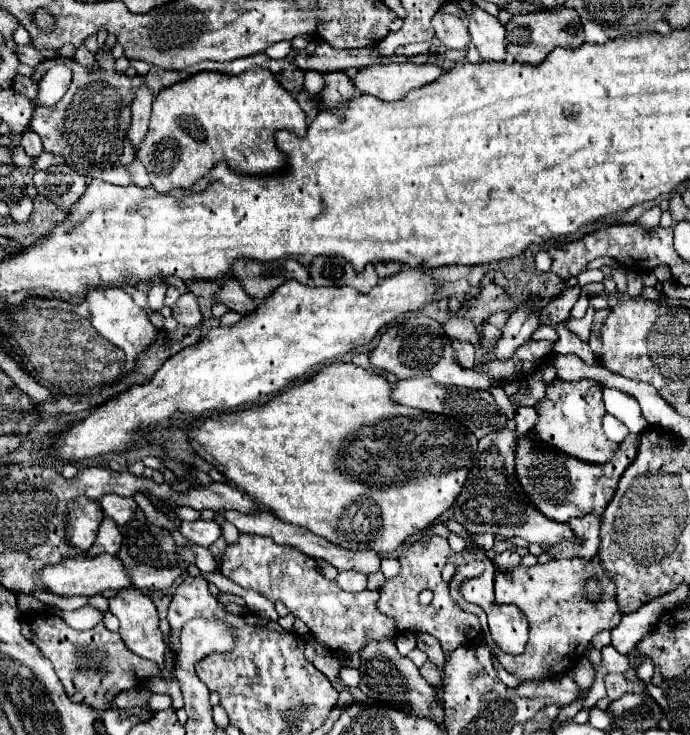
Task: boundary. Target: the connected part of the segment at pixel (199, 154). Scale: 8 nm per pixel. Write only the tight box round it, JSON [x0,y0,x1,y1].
[138,70,306,192]

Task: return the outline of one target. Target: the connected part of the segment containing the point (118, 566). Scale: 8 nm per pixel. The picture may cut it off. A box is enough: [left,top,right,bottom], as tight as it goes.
[36,554,132,596]

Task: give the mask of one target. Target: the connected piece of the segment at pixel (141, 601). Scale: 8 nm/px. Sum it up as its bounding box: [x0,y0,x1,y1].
[110,588,164,664]

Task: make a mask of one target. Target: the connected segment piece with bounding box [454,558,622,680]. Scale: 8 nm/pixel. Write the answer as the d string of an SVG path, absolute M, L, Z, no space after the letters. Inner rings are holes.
M582 558L551 560L546 564L536 564L532 568L528 566L516 566L510 572L496 572L496 604L514 604L518 606L530 624L530 638L526 644L526 650L518 656L506 654L500 648L496 648L496 644L492 642L490 636L490 628L486 622L486 612L466 600L462 600L462 596L454 598L456 604L466 610L472 612L480 618L482 624L482 634L484 640L488 644L488 648L492 648L492 652L498 656L500 664L516 674L522 680L548 680L554 676L560 676L568 670L572 670L572 666L576 666L580 662L580 658L584 656L584 650L588 648L590 640L594 634L602 632L602 630L612 630L614 626L618 626L622 612L618 612L616 600L614 600L614 592L616 592L616 584L614 580L610 580L610 576L606 576L602 572L602 564L598 560L588 560ZM588 576L596 576L602 582L602 594L598 604L590 604L584 598L584 588L582 582Z

